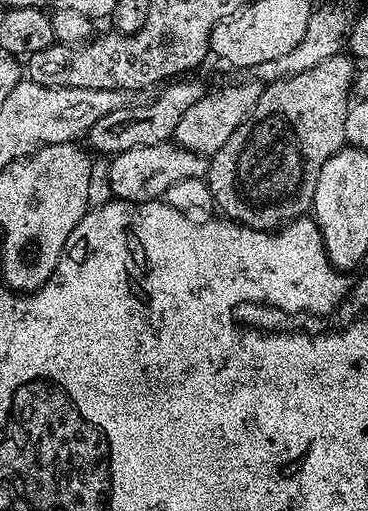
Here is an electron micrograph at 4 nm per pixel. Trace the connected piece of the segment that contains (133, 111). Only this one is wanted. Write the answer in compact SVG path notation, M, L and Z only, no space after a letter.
M182 77L169 82L162 89L163 91L150 104L135 102L124 109L116 109L116 113L108 113L108 117L100 117L100 121L96 121L96 125L92 125L88 132L88 140L90 139L91 143L89 146L94 146L99 156L113 157L128 149L160 145L173 140L176 125L180 125L180 117L184 117L184 112L190 106L196 105L196 101L200 101L204 87L193 83L190 77Z

